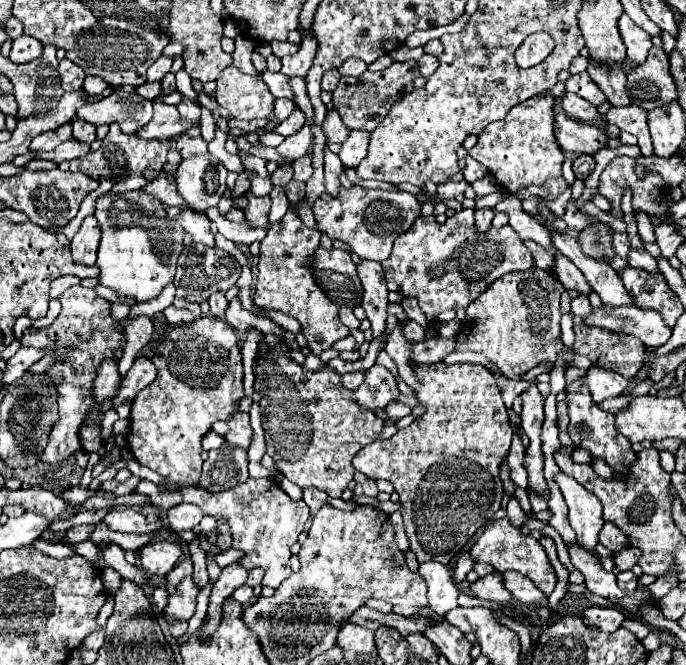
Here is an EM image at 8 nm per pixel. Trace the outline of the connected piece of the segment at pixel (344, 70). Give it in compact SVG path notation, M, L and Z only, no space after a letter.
M348 59L338 71L342 73L342 75L360 75L362 71L366 71L368 69L368 65L362 61L362 59Z

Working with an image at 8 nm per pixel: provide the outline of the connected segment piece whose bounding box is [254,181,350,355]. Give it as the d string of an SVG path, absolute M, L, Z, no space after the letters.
M290 181L284 187L290 207L288 213L282 217L282 221L274 223L268 229L268 235L260 243L260 257L258 257L258 281L256 281L256 293L254 303L258 307L270 309L270 311L282 311L302 325L302 335L308 341L308 347L314 355L320 355L320 351L330 349L334 341L346 337L350 329L340 321L338 307L322 293L322 289L314 283L310 273L310 259L314 255L314 247L320 243L320 233L316 229L308 229L302 219L296 213L296 205L304 201L304 183Z

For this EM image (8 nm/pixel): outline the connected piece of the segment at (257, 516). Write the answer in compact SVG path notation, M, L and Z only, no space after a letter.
M272 477L248 479L222 493L204 493L200 487L188 487L188 489L162 493L158 491L156 485L148 481L142 483L138 491L150 495L152 505L162 511L168 511L170 507L178 503L194 503L204 511L204 515L212 515L214 519L224 521L232 531L232 547L244 551L244 557L240 557L240 563L246 569L260 567L266 571L262 585L276 589L286 577L292 575L290 547L298 541L298 535L302 533L304 523L310 516L308 515L310 509L303 500L294 501L292 497L288 497Z

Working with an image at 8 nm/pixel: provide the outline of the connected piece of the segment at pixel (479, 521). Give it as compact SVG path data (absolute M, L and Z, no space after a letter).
M398 325L390 337L388 337L388 343L386 343L386 353L394 359L396 367L398 367L398 373L400 377L406 381L406 385L410 385L414 389L414 395L418 399L418 403L426 409L420 417L414 419L414 423L410 423L406 429L398 429L396 435L392 435L390 439L384 439L384 441L374 441L370 443L368 447L362 447L362 451L358 451L358 455L352 459L352 465L356 467L356 471L362 471L366 473L368 477L372 479L386 479L394 485L394 489L398 491L400 495L400 503L402 503L402 517L404 517L404 527L406 527L406 535L408 535L408 541L410 541L410 547L412 551L416 553L418 561L428 561L428 559L434 559L434 561L440 561L442 565L446 565L456 553L460 553L468 539L482 527L486 525L492 515L500 509L500 501L502 501L502 481L500 481L500 463L506 459L508 451L510 451L510 441L512 441L512 427L510 427L510 419L508 419L508 411L504 407L504 401L502 401L502 391L498 389L496 385L496 377L482 365L472 365L472 363L462 363L462 365L446 365L446 363L432 363L431 365L417 365L410 366L411 344L404 339L402 331L400 331L402 325Z

